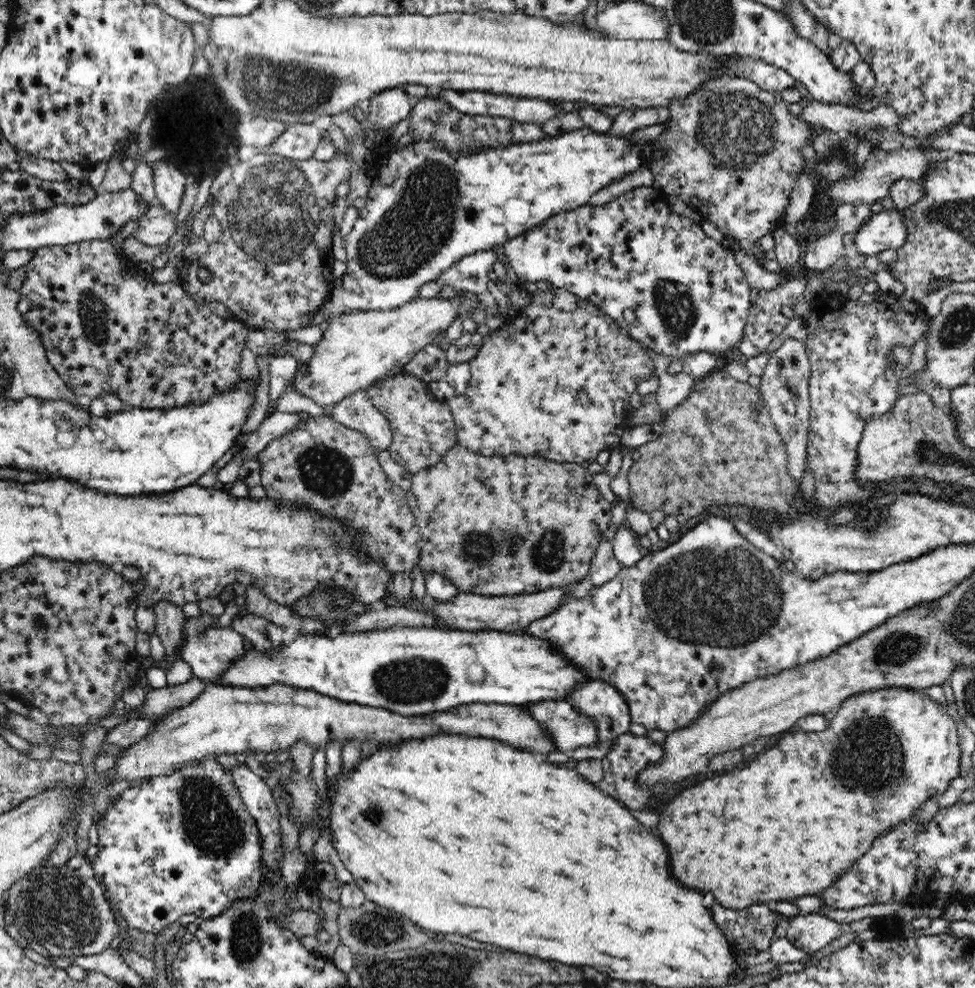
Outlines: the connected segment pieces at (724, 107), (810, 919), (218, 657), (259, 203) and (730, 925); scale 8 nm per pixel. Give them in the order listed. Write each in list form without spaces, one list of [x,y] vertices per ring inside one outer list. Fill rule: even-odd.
[[[736,75],[706,82],[706,86],[690,98],[674,100],[668,107],[669,117],[665,122],[668,127],[658,136],[668,146],[668,156],[650,162],[648,168],[654,176],[652,188],[666,197],[680,197],[704,220],[716,225],[726,238],[757,253],[754,256],[762,258],[760,269],[766,270],[763,265],[766,260],[764,249],[758,243],[783,227],[797,176],[804,169],[802,148],[814,140],[814,126],[800,116],[790,116],[778,93],[768,92],[755,82]]]
[[[810,913],[807,915],[797,915],[788,919],[790,926],[786,930],[785,937],[790,940],[797,948],[803,950],[806,954],[813,954],[836,940],[843,932],[842,924],[830,919],[826,915],[819,913]]]
[[[201,612],[199,618],[186,617],[183,622],[183,638],[185,642],[179,652],[180,660],[186,662],[192,668],[194,677],[212,683],[224,676],[224,671],[231,665],[231,662],[242,656],[246,650],[242,645],[242,638],[231,626],[220,627],[214,625],[214,619],[209,613]]]
[[[337,151],[331,161],[318,161],[315,158],[292,161],[272,153],[270,156],[262,154],[262,162],[256,160],[256,164],[254,164],[254,168],[250,172],[246,172],[246,166],[242,166],[242,176],[236,178],[236,182],[233,182],[233,180],[226,182],[212,200],[212,215],[218,218],[222,226],[220,238],[213,244],[209,244],[208,252],[199,260],[190,261],[188,270],[179,272],[178,282],[188,291],[188,295],[194,297],[196,302],[208,305],[212,300],[218,300],[227,306],[228,310],[232,312],[234,319],[254,329],[267,329],[283,333],[312,326],[314,314],[320,312],[321,306],[332,296],[333,286],[337,283],[332,273],[335,258],[331,251],[332,238],[336,229],[333,215],[334,202],[337,202],[336,189],[341,182],[348,181],[357,169],[358,167],[355,166],[351,157],[346,159],[344,155],[337,155]],[[200,268],[208,268],[210,270],[209,283],[200,281],[198,275]]]
[[[714,904],[714,919],[722,922],[728,941],[732,941],[738,949],[756,943],[762,953],[767,955],[770,943],[775,937],[775,921],[779,914],[767,905],[755,904],[740,910]]]

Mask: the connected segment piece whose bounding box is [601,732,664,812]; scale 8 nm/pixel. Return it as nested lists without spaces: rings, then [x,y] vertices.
[[[630,732],[618,736],[613,740],[613,746],[610,752],[604,756],[601,761],[603,764],[603,780],[612,784],[618,798],[622,799],[623,804],[634,811],[646,812],[642,808],[650,806],[650,798],[654,796],[654,786],[642,788],[637,783],[637,774],[647,767],[648,763],[659,763],[663,759],[664,747],[661,744],[653,743],[649,738],[634,736]]]

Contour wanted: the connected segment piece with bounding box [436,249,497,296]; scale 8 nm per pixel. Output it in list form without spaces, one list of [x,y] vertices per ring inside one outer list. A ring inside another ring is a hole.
[[[493,249],[480,251],[462,258],[436,280],[438,285],[450,284],[457,290],[474,291],[480,296],[487,294],[486,283],[493,276],[493,264],[497,260]]]

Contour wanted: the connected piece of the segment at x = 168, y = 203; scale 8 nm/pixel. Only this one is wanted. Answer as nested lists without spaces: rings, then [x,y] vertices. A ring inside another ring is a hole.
[[[164,160],[156,162],[153,169],[155,202],[165,207],[170,214],[178,214],[184,197],[184,174]]]

